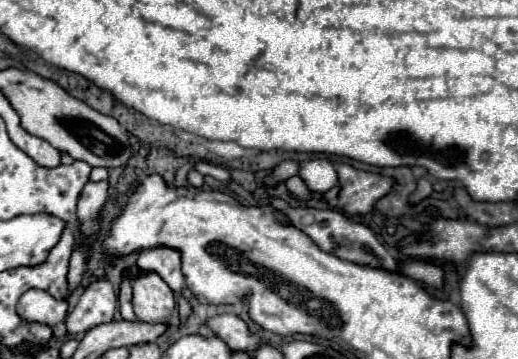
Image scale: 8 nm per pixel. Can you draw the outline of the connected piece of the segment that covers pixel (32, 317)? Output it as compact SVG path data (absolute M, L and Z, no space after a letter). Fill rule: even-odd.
M27 290L17 304L17 312L21 318L29 322L45 322L45 324L59 324L67 318L69 304L67 300L55 300L45 290Z

